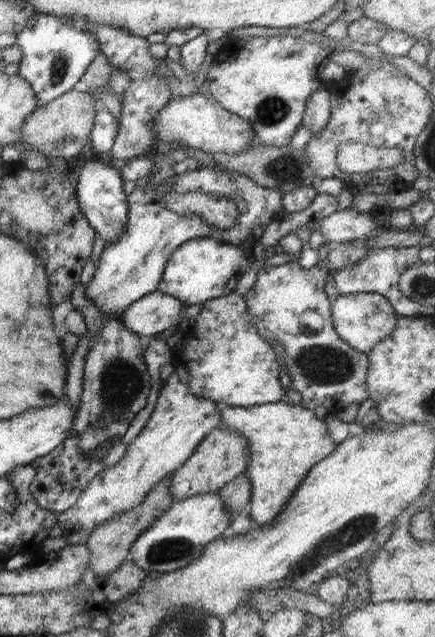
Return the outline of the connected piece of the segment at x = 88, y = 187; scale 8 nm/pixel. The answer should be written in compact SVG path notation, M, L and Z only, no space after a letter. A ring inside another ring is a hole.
M105 161L87 162L79 172L75 194L87 222L96 230L97 234L105 240L105 244L118 239L127 226L128 200L123 191L124 180L120 175L118 166L112 166Z

